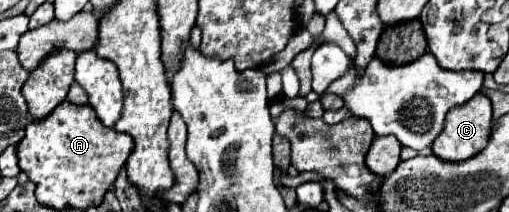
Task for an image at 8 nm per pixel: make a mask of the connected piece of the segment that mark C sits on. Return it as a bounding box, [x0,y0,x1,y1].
[432,93,492,161]

